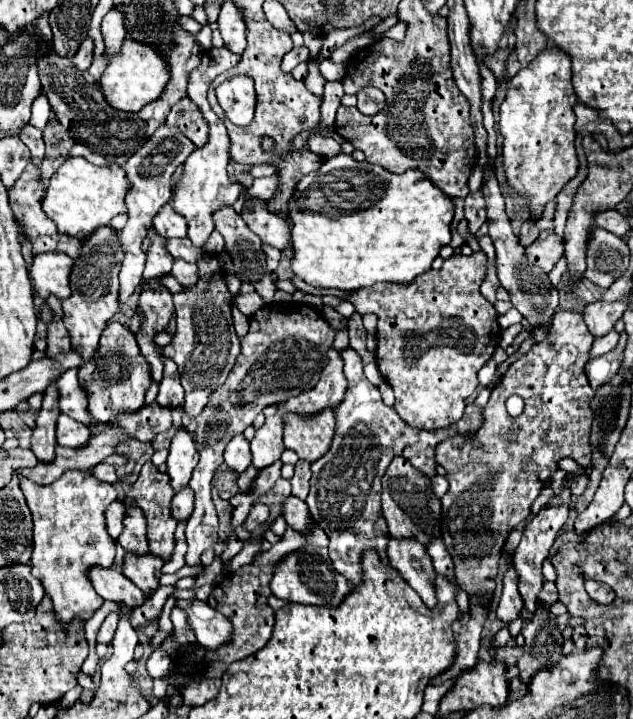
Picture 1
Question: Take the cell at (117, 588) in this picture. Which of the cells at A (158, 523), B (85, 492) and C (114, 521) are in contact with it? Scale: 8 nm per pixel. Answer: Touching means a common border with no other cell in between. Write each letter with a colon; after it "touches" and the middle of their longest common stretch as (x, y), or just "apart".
A: apart
B: touches (90, 579)
C: apart

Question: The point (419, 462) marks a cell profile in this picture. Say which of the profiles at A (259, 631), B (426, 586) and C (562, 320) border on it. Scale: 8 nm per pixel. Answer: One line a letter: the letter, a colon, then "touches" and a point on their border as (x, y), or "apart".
A: touches (324, 532)
B: touches (386, 548)
C: touches (459, 435)

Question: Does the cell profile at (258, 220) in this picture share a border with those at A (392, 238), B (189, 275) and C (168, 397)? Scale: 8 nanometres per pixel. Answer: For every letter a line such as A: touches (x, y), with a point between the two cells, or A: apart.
A: touches (291, 232)
B: apart
C: apart

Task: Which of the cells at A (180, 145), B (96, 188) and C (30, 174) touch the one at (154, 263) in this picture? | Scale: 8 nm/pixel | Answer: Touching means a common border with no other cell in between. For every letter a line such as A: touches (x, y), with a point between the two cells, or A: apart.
A: touches (143, 267)
B: apart
C: apart

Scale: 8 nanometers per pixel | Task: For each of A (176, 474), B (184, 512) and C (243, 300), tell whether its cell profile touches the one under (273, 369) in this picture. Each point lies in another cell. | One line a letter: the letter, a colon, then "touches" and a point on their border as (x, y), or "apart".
A: touches (197, 450)
B: touches (193, 500)
C: touches (257, 311)

